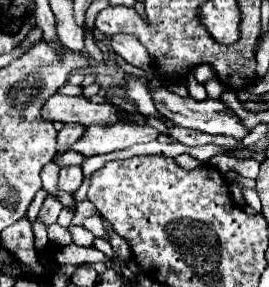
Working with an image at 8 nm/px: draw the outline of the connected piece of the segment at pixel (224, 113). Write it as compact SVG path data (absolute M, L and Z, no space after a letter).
M165 85L157 87L151 91L151 97L153 97L153 103L157 107L157 111L167 117L169 121L173 121L175 125L179 127L189 127L189 129L199 129L203 133L211 133L211 135L231 135L235 139L243 139L249 129L245 129L241 123L239 123L239 117L221 101L221 99L203 99L203 101L197 101L193 97L179 97L177 93L169 91Z

